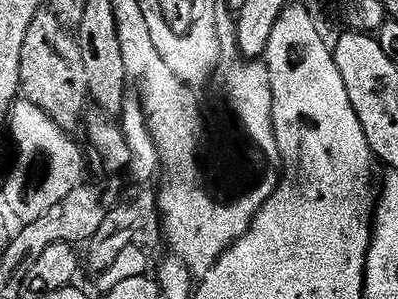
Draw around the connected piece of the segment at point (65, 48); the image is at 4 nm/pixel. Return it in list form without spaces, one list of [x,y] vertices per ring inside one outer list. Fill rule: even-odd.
[[[39,25],[30,27],[23,43],[20,65],[20,94],[28,102],[36,104],[45,114],[52,117],[57,126],[70,129],[77,123],[81,110],[89,101],[87,69],[82,64],[80,51],[73,46],[72,36],[64,29],[45,29]],[[69,34],[69,36],[67,35]]]

